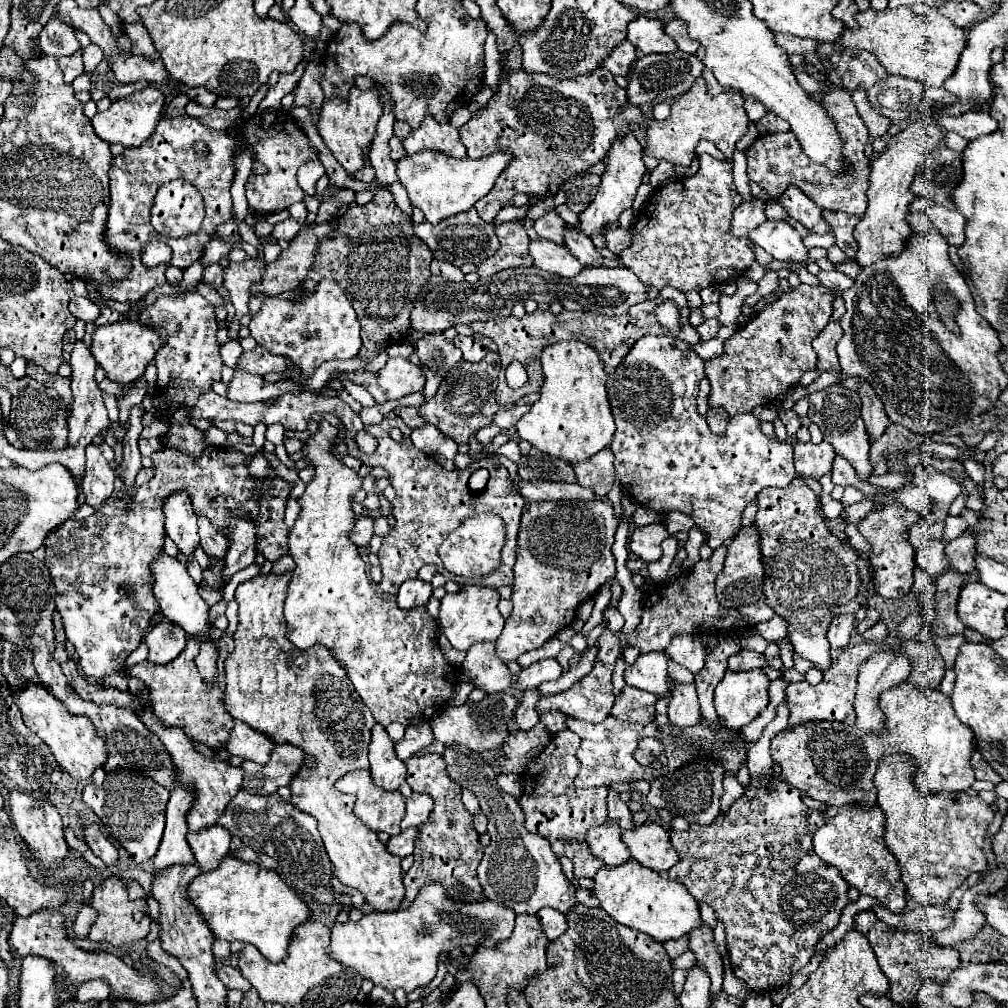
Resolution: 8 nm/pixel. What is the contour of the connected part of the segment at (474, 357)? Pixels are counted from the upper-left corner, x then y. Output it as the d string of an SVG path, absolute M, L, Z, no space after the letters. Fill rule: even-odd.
M456 336L452 342L454 342L454 346L458 346L462 350L466 362L478 362L488 352L488 348L482 346L480 342L476 342L472 336Z

